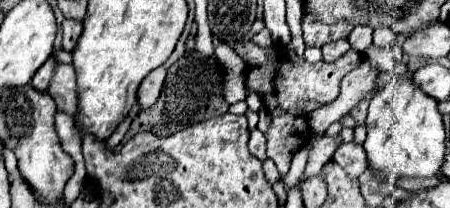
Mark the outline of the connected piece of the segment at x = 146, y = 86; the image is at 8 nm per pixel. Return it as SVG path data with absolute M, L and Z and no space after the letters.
M158 67L158 69L154 69L154 71L150 71L146 75L146 79L138 87L138 103L140 103L140 107L150 107L150 105L156 103L156 99L160 95L160 89L162 89L162 83L164 83L164 77L166 77L164 67Z

